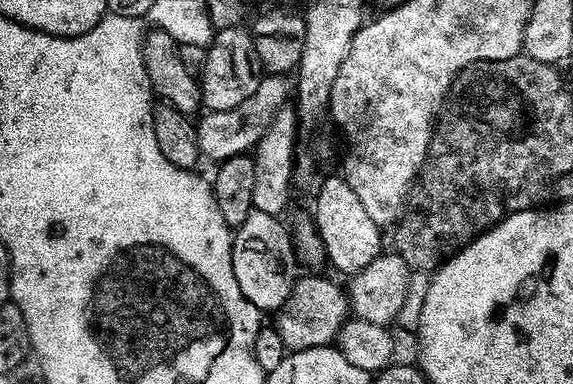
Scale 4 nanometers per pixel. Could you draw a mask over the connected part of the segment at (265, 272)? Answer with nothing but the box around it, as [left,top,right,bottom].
[232,209,298,313]

